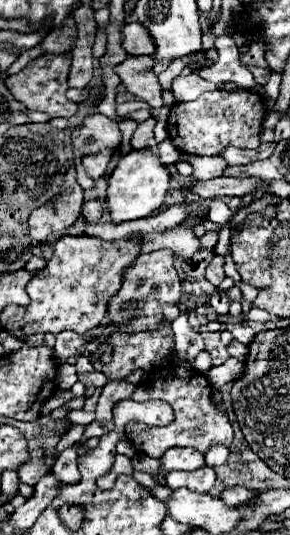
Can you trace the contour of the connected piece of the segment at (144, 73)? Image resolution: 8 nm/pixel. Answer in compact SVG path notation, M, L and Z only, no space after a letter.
M139 55L135 57L135 69L127 69L123 67L123 63L119 63L115 65L115 73L121 77L121 83L127 87L127 91L147 101L153 109L159 109L163 107L161 85L151 71L153 63L155 63L153 55Z

